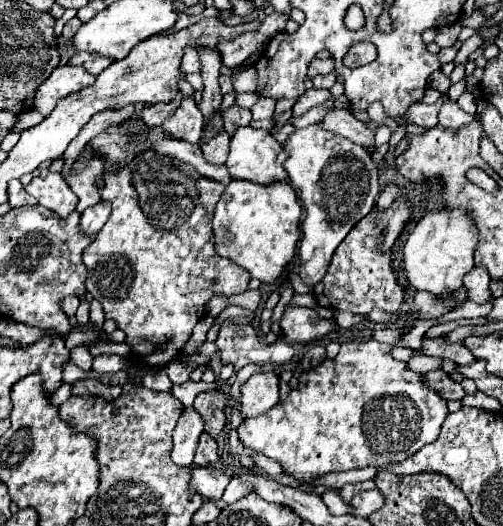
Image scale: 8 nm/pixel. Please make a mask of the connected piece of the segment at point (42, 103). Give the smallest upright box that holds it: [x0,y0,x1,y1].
[34,65,94,117]

